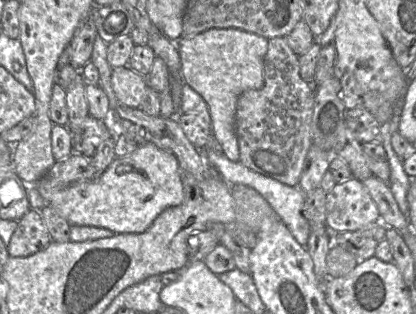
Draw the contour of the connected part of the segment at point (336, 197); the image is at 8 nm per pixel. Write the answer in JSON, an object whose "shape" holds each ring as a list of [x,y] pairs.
{"shape":[[[355,177],[336,183],[326,193],[326,226],[329,232],[356,231],[381,222],[376,203]]]}

